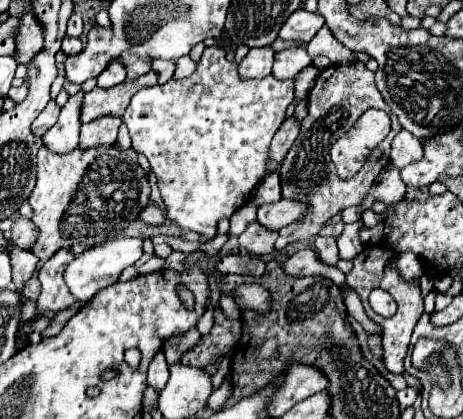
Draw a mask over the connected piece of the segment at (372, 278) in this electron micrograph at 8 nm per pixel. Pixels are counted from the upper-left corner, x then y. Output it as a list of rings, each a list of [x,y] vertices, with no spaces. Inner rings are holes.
[[[383,240],[381,244],[365,244],[363,252],[357,254],[353,258],[353,270],[347,274],[347,282],[349,286],[353,286],[365,306],[367,316],[371,316],[375,322],[379,322],[383,326],[383,338],[381,338],[381,346],[383,346],[383,362],[387,366],[389,372],[403,372],[403,360],[409,348],[409,340],[411,340],[411,332],[419,320],[419,316],[423,314],[423,296],[421,296],[421,286],[419,286],[419,278],[413,280],[405,280],[397,268],[397,248],[391,240]],[[373,288],[383,288],[387,290],[395,302],[397,302],[397,314],[391,318],[383,318],[379,314],[375,314],[369,308],[367,296]]]

